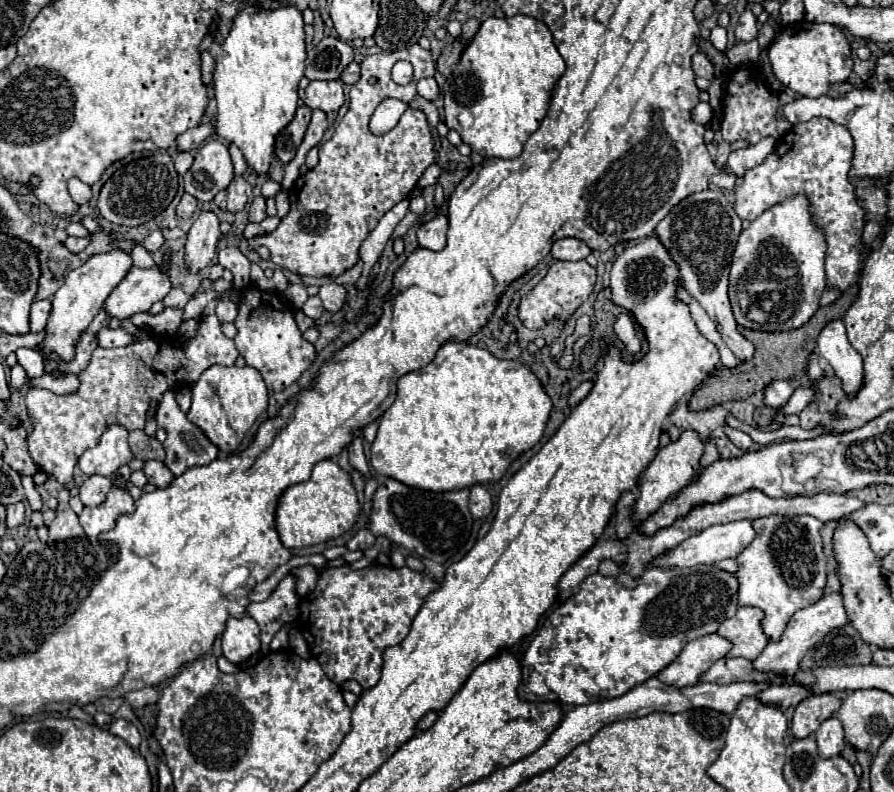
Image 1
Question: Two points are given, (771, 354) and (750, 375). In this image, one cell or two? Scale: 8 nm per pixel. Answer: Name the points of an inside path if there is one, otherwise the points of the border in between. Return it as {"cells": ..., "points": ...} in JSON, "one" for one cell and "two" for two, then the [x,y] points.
{"cells":"one","points":[[761,369]]}

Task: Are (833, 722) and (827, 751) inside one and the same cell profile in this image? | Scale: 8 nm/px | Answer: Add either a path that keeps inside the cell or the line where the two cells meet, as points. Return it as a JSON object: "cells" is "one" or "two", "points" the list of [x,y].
{"cells":"one","points":[[832,745]]}

